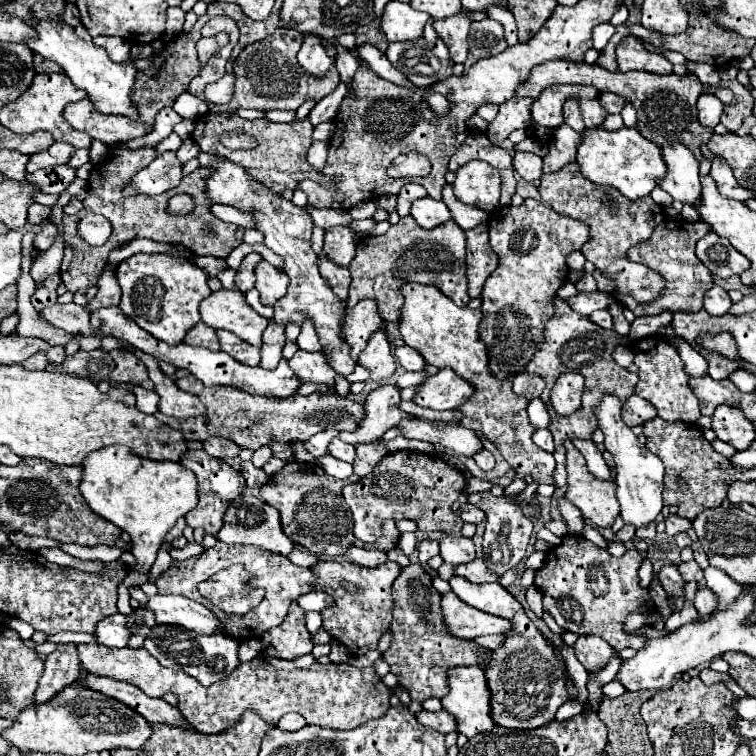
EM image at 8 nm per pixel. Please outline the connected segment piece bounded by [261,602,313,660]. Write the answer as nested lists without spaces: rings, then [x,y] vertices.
[[[293,602],[283,624],[271,628],[269,632],[263,632],[261,636],[263,652],[283,660],[293,660],[295,656],[311,654],[313,642],[311,642],[311,634],[305,628],[303,614],[305,610],[299,608],[297,602]]]

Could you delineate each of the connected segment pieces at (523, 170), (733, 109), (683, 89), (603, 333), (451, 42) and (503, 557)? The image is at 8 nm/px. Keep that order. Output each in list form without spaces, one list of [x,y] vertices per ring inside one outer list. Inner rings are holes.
[[[517,152],[513,158],[513,166],[519,172],[521,178],[535,182],[541,178],[541,158],[537,154],[529,154],[529,152]]]
[[[721,80],[717,86],[713,86],[713,90],[715,88],[727,88],[727,90],[733,92],[733,100],[723,106],[723,116],[721,116],[721,124],[727,126],[733,132],[741,126],[743,118],[747,118],[751,114],[753,96],[737,80]]]
[[[551,60],[547,64],[539,64],[539,68],[531,70],[531,76],[527,78],[527,84],[519,84],[519,98],[537,98],[545,88],[553,84],[589,84],[595,86],[601,92],[613,92],[625,96],[637,110],[637,130],[651,142],[663,144],[663,142],[681,142],[685,144],[697,160],[703,160],[701,156],[701,144],[709,142],[713,130],[703,128],[697,122],[697,108],[695,102],[703,94],[703,84],[695,74],[651,74],[651,72],[609,72],[603,70],[597,64],[571,64],[567,60]]]
[[[557,298],[553,302],[553,306],[555,306],[555,312],[553,312],[551,320],[543,328],[543,340],[539,344],[539,350],[533,354],[533,358],[529,360],[529,364],[525,368],[527,368],[527,372],[539,374],[547,382],[541,398],[545,400],[545,404],[547,404],[549,413],[552,416],[549,430],[551,430],[551,434],[555,438],[553,456],[557,460],[557,468],[553,472],[553,480],[555,480],[557,488],[563,488],[567,484],[567,480],[565,480],[565,450],[563,450],[563,442],[569,440],[569,438],[575,438],[575,436],[577,438],[591,438],[593,432],[599,428],[599,424],[595,420],[595,408],[599,406],[599,400],[603,400],[603,396],[607,396],[607,394],[615,394],[615,396],[619,396],[619,400],[627,402],[627,398],[635,394],[635,384],[637,384],[639,378],[613,362],[611,354],[613,354],[615,346],[621,344],[621,336],[619,334],[615,334],[613,330],[603,330],[597,324],[593,324],[587,316],[581,316],[581,314],[573,312],[563,298]],[[563,372],[579,372],[585,378],[583,406],[581,406],[581,410],[573,412],[571,416],[556,415],[549,402],[549,390],[553,388],[555,380]]]
[[[461,10],[459,14],[455,14],[451,18],[443,18],[443,20],[433,22],[435,32],[447,44],[453,62],[465,62],[465,58],[467,58],[467,52],[469,52],[467,34],[469,34],[471,22],[473,20],[465,16],[465,10]]]
[[[491,492],[467,494],[467,502],[481,508],[487,516],[487,526],[485,526],[485,536],[483,536],[483,560],[493,574],[503,576],[507,570],[515,568],[525,558],[525,550],[527,550],[527,544],[533,532],[533,524],[531,520],[523,516],[521,506],[517,502],[507,500],[505,496],[497,498]]]

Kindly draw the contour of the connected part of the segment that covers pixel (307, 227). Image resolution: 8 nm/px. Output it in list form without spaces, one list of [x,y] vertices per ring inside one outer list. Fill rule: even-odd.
[[[201,152],[197,158],[201,166],[213,168],[213,176],[207,180],[207,196],[217,204],[229,204],[239,210],[253,210],[257,218],[257,230],[263,232],[265,236],[265,246],[271,248],[275,254],[283,256],[285,260],[285,274],[289,276],[291,284],[287,294],[275,304],[275,322],[283,326],[289,322],[303,324],[303,318],[311,316],[315,322],[319,344],[327,356],[327,362],[337,374],[349,376],[355,368],[355,362],[349,356],[349,346],[339,336],[345,306],[339,302],[333,290],[327,288],[327,282],[319,274],[317,258],[311,250],[311,228],[313,228],[311,216],[303,208],[295,206],[289,200],[283,200],[279,194],[269,192],[259,182],[251,180],[251,176],[241,166],[205,152]]]

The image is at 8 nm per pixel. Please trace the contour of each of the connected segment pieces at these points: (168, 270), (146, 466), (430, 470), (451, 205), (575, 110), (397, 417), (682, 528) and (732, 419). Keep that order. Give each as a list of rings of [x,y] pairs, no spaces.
[[[135,254],[123,260],[115,272],[123,290],[119,308],[157,340],[179,344],[189,328],[201,320],[199,302],[207,298],[211,290],[207,286],[207,274],[193,260],[169,254]]]
[[[113,444],[113,446],[105,446],[105,448],[91,452],[87,456],[87,460],[83,460],[83,478],[79,484],[79,492],[95,514],[103,516],[105,520],[111,520],[115,526],[119,526],[123,532],[127,532],[131,536],[131,540],[135,544],[131,548],[131,554],[135,556],[135,564],[131,566],[131,570],[135,570],[139,574],[147,574],[157,558],[159,546],[165,540],[167,528],[171,528],[175,524],[175,520],[183,518],[189,510],[195,508],[197,478],[187,468],[181,468],[179,462],[157,462],[157,460],[149,460],[149,458],[139,458],[137,454],[131,452],[131,448]]]
[[[393,452],[377,464],[371,476],[345,486],[343,498],[353,514],[355,536],[363,542],[375,542],[381,536],[381,524],[385,518],[415,520],[417,528],[425,532],[443,530],[447,534],[461,534],[463,520],[451,512],[451,504],[459,498],[465,486],[467,480],[463,472],[449,466],[437,454]]]
[[[447,184],[443,188],[443,202],[447,204],[447,208],[451,210],[451,216],[453,220],[463,228],[463,230],[469,230],[473,226],[479,226],[479,224],[485,224],[487,222],[487,214],[475,206],[467,206],[463,204],[461,200],[455,198],[453,190],[451,190],[451,184]]]
[[[567,100],[567,104],[563,106],[563,110],[565,110],[565,114],[563,114],[565,124],[569,124],[573,130],[581,132],[585,126],[583,126],[583,120],[581,120],[581,110],[579,110],[577,102],[575,102],[575,100]]]
[[[379,386],[365,400],[365,418],[361,420],[359,428],[353,432],[341,432],[339,438],[353,446],[381,440],[389,428],[397,426],[405,418],[405,412],[397,408],[399,402],[401,398],[397,386]]]
[[[667,516],[665,518],[665,532],[669,534],[669,536],[675,536],[675,534],[679,534],[679,532],[687,532],[689,528],[691,528],[691,520],[687,520],[687,518],[681,518],[681,516]]]
[[[717,406],[711,420],[711,430],[715,432],[715,436],[731,444],[735,450],[745,450],[755,440],[753,424],[743,418],[743,412],[739,408]]]

